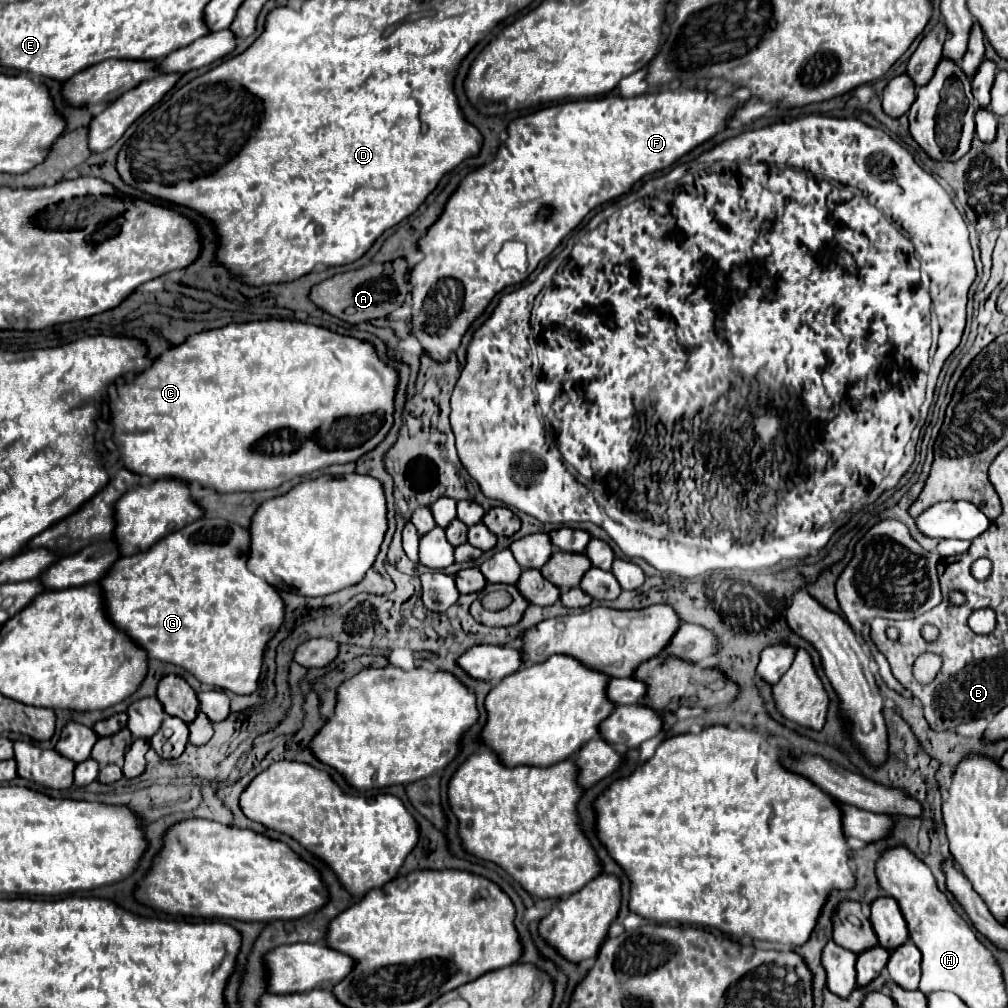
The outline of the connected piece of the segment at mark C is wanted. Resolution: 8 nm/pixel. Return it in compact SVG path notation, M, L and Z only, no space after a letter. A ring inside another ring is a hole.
M257 320L247 324L229 324L219 330L209 330L195 334L187 338L181 346L175 346L161 354L155 364L139 376L135 382L129 382L119 388L117 402L109 402L111 416L113 416L113 440L117 440L121 450L121 460L125 466L137 474L147 474L149 478L181 478L187 482L201 482L207 488L215 488L217 492L255 492L255 490L269 490L277 488L283 482L311 474L315 470L333 466L333 464L347 464L359 460L359 456L371 452L377 444L385 440L385 436L393 428L393 414L395 414L395 390L399 384L399 372L379 360L377 350L371 342L361 342L353 336L343 336L333 330L305 324L305 322L293 322L293 320Z

